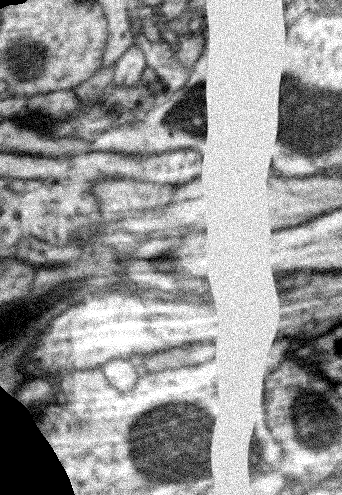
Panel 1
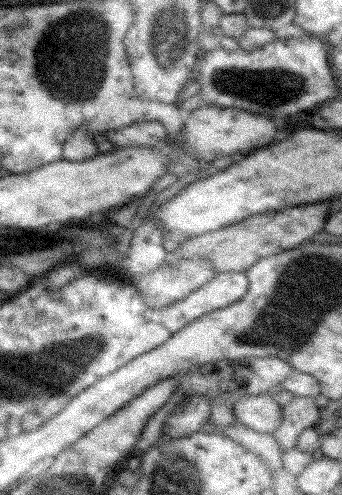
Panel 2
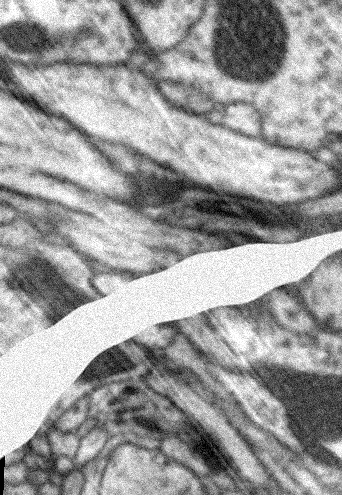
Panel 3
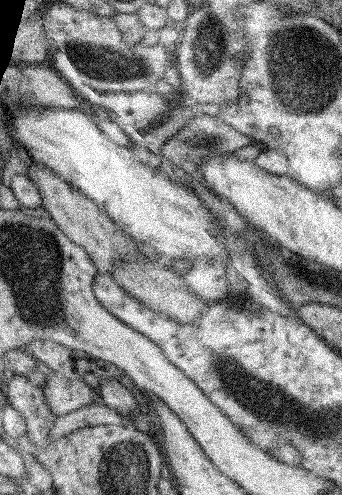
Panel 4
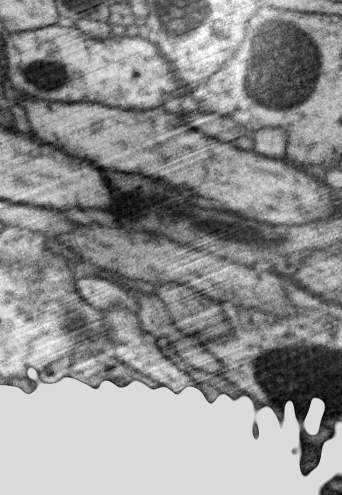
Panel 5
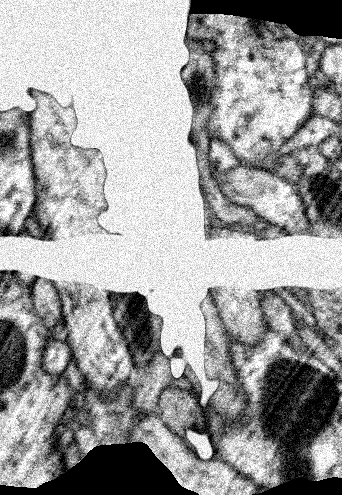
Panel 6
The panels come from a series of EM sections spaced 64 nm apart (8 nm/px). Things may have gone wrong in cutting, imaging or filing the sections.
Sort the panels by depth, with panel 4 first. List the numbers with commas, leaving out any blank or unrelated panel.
4, 2, 1, 3, 5, 6

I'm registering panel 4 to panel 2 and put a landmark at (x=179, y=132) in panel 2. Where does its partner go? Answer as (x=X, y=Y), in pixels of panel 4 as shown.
(x=180, y=122)

